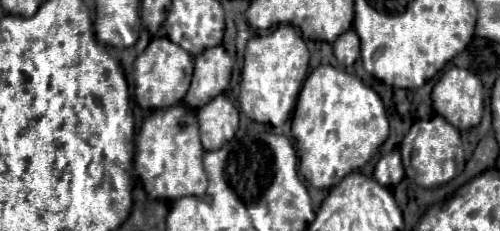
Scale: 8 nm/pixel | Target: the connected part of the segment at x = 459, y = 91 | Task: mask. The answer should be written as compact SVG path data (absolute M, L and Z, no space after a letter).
M452 67L444 71L432 89L436 113L460 131L480 123L482 103L482 81L468 69Z

